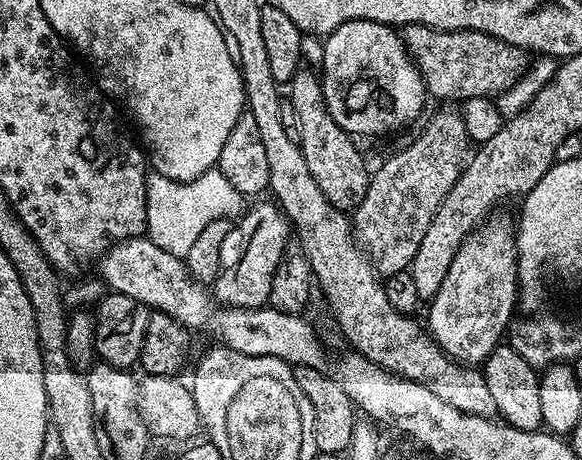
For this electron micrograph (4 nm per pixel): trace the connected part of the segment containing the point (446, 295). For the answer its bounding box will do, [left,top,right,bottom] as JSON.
[428,219,519,367]

